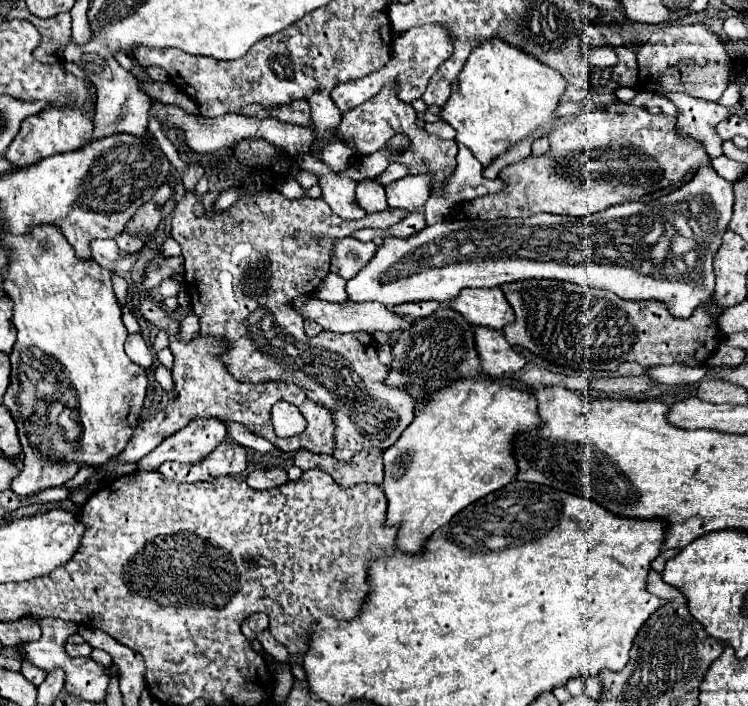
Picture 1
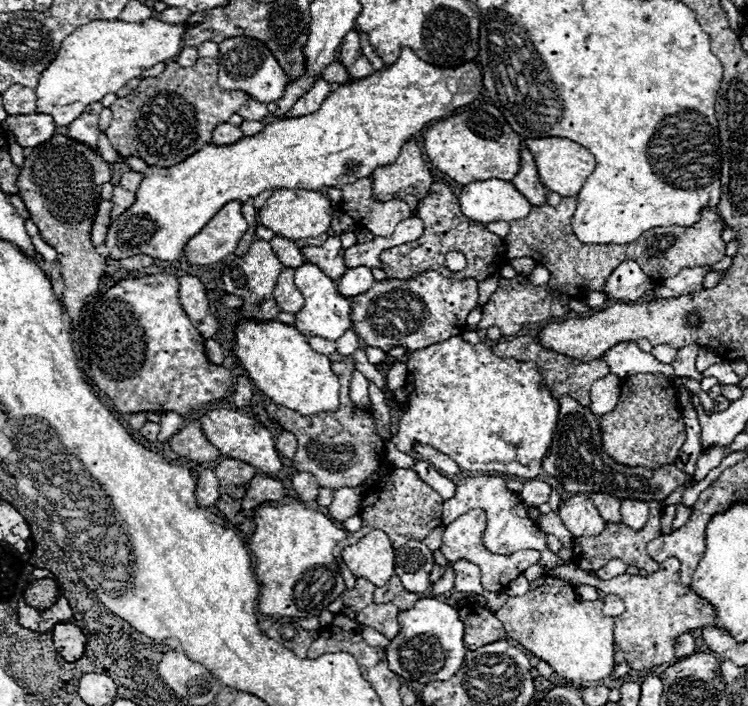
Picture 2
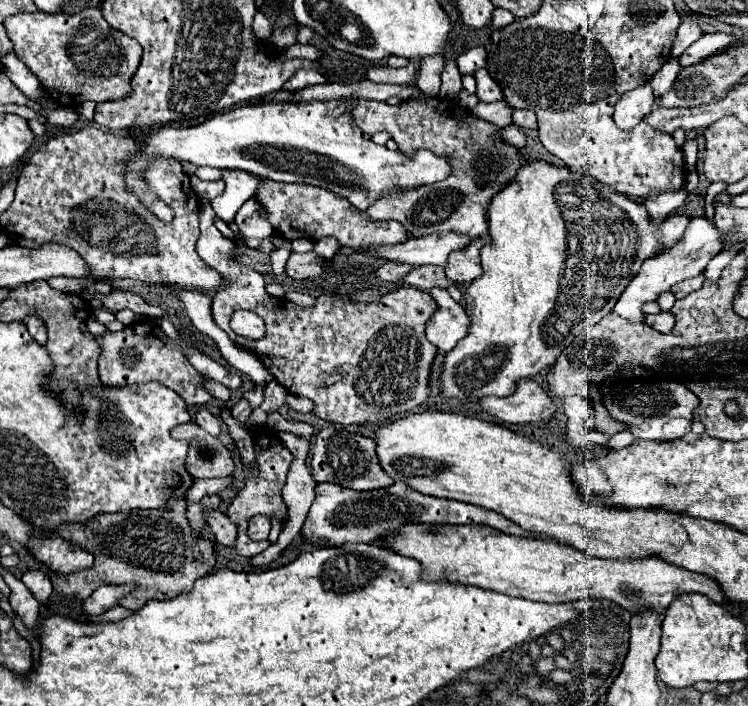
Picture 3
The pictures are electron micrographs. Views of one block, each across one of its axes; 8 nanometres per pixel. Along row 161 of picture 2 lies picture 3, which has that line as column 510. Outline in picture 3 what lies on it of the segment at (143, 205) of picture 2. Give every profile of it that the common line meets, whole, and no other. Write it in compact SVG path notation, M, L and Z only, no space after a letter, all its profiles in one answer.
M530 160L526 166L522 166L518 176L500 194L494 196L494 200L488 206L488 216L490 216L492 244L482 246L484 274L480 278L476 278L466 288L466 294L464 294L466 312L468 312L468 318L470 318L468 334L456 344L454 350L450 350L446 354L444 364L442 364L442 374L440 374L440 394L444 398L452 398L452 400L460 400L460 402L480 400L484 396L510 396L510 394L516 392L516 384L522 378L528 380L528 378L534 378L534 376L542 374L544 370L552 368L552 364L558 360L562 350L570 342L576 340L576 334L582 334L582 328L596 324L598 320L602 320L614 308L616 300L620 298L620 294L624 292L628 282L638 274L642 262L646 258L652 258L652 256L658 254L658 240L662 240L662 244L664 244L662 250L672 248L684 236L686 224L690 224L690 218L686 214L674 214L674 216L668 216L666 220L662 220L662 224L650 224L650 216L646 216L646 208L642 204L636 204L636 202L628 200L624 194L614 192L610 186L600 184L586 174L572 172L572 170L566 170L566 168L556 168L556 166L550 166L550 164L540 162L540 160Z

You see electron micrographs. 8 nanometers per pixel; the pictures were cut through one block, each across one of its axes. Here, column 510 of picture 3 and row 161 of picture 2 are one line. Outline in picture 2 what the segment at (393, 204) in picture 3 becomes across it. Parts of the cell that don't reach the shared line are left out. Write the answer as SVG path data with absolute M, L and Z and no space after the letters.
M198 58L190 68L182 68L178 62L168 62L166 70L160 76L142 80L138 88L132 90L132 94L118 98L110 106L112 122L106 130L106 136L112 142L112 146L122 156L138 156L150 166L168 168L192 156L204 144L212 144L212 130L218 124L228 122L228 118L234 112L238 112L240 106L244 106L244 102L248 100L248 94L240 90L220 90L220 86L216 84L216 72L218 72L216 64L218 64L216 58Z

